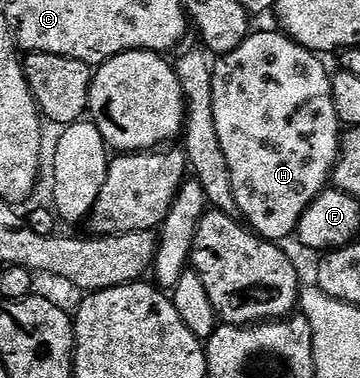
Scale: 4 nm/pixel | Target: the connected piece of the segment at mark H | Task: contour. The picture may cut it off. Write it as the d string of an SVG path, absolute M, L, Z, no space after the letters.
M274 30L252 32L240 48L215 61L212 100L220 148L224 148L232 172L232 192L236 196L238 214L255 234L283 240L297 231L300 216L304 216L308 204L331 185L344 127L336 116L336 104L332 104L332 74L326 71L322 63L325 61L314 51L293 42L285 32Z

